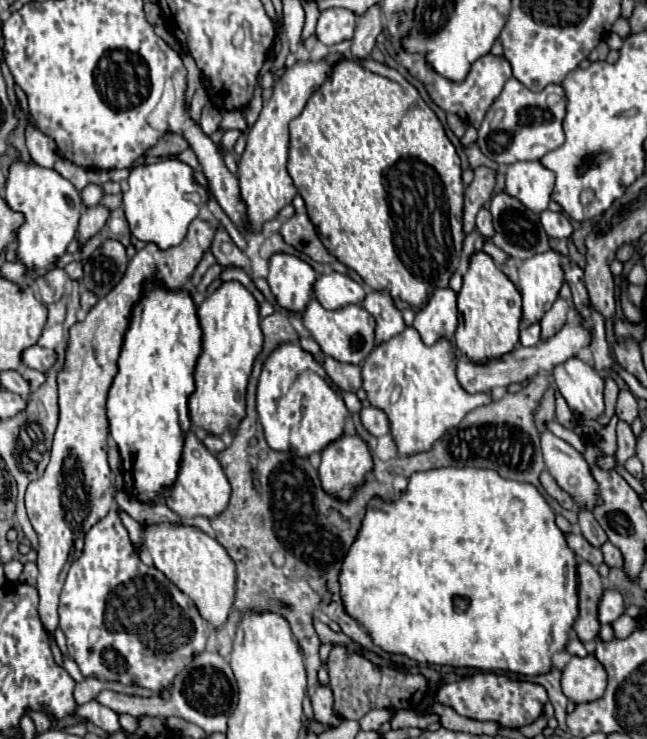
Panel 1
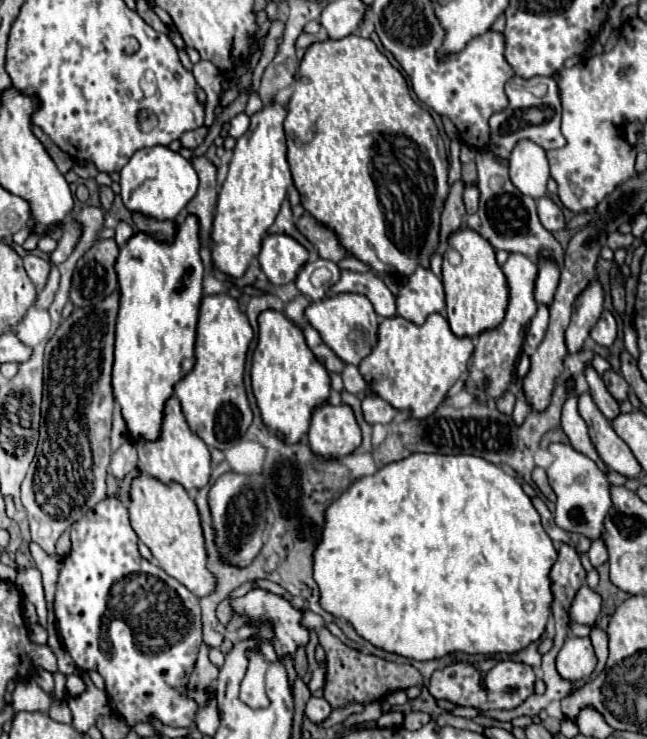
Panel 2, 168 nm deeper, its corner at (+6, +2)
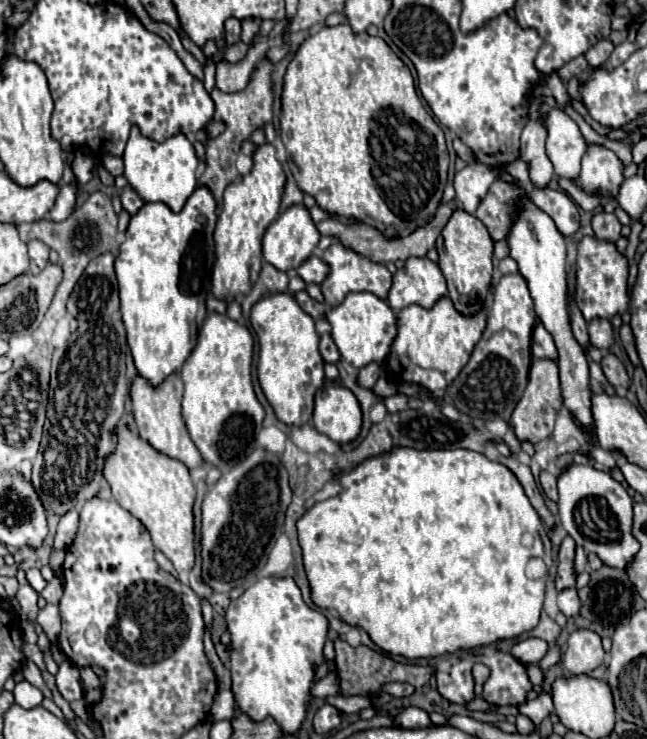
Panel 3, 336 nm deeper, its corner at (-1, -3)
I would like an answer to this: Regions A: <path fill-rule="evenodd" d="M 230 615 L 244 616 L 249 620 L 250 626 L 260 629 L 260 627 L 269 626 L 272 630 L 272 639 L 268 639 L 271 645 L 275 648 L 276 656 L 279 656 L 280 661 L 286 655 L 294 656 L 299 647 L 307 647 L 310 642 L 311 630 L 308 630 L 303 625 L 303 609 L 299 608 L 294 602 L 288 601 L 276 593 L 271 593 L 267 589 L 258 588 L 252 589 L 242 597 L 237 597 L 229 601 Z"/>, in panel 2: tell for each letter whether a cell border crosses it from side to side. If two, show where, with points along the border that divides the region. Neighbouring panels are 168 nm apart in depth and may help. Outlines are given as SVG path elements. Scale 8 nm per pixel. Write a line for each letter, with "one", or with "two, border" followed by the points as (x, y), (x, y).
A: one

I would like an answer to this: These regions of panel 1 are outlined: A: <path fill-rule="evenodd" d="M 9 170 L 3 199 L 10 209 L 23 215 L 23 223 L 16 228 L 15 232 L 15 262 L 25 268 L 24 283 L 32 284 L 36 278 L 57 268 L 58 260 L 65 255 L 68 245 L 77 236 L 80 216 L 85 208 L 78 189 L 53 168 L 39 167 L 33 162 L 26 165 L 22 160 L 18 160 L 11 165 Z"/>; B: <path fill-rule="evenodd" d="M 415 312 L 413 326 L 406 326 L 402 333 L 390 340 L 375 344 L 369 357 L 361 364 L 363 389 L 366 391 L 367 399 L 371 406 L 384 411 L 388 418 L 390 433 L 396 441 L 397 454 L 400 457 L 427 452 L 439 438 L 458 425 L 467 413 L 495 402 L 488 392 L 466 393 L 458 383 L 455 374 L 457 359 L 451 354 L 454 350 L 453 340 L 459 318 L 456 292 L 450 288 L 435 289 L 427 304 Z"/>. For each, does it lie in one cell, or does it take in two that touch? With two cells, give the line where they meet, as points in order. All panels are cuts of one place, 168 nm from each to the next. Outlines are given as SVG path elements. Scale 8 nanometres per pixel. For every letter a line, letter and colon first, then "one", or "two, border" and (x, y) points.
A: one
B: two, border (413, 326), (426, 345), (434, 344), (440, 338), (452, 342)

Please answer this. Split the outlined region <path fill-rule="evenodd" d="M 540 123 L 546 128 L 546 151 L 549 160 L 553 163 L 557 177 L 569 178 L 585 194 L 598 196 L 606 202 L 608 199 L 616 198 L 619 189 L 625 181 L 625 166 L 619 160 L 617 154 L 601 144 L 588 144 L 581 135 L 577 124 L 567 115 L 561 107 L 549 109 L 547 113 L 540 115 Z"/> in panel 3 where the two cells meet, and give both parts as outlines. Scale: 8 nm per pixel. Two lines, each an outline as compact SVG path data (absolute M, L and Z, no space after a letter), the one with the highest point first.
M561 107L549 109L540 115L540 123L546 128L546 151L553 163L557 177L577 178L588 142L577 124Z
M588 144L587 150L581 161L581 168L577 178L572 180L585 194L589 196L598 196L600 200L606 202L608 199L616 198L619 195L619 189L625 181L625 166L619 160L617 154L601 144Z

